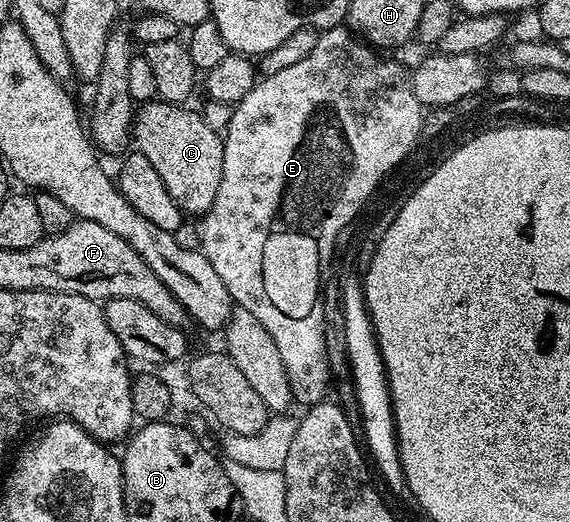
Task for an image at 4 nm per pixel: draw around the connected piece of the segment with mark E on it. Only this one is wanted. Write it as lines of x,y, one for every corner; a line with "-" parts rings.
347,26
329,27
321,30
316,39
316,44
305,53
301,59
288,63
285,67
277,69
273,75
261,78
242,97
240,103
232,107
232,116
226,130
223,132
224,156
222,157
222,185
218,185
218,197
214,205
199,220
201,245
199,250
214,265
218,277
222,277
222,285
230,293
233,304
236,307
246,309
258,317
260,324
266,328
266,333
274,337
274,345
278,345
278,354
282,356
282,365
286,367
286,381
289,382
290,393
297,404
311,405
325,402
330,391
330,376
328,371
326,341
323,340
323,293
320,290
318,277
320,271
324,271
328,264
321,252
326,250
336,251
338,240
341,238
340,223
352,215
352,210
357,210
357,204
362,205
361,200
368,195
381,172
387,171
392,163
400,159
400,155
408,149
416,135
418,125
425,123
424,111
420,106
418,97
414,97
412,80
409,72
404,71
400,63
392,59
383,59
383,54
377,53
367,42
361,41

